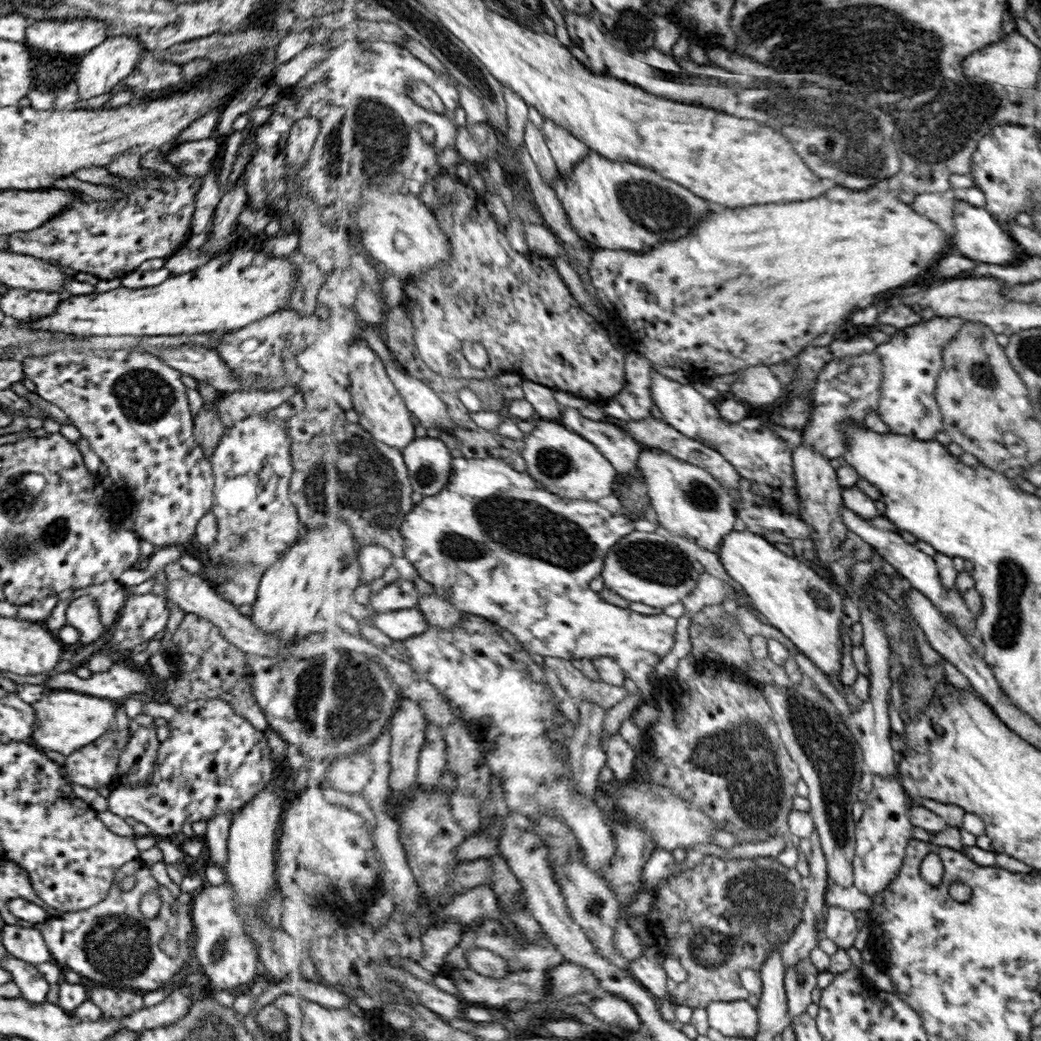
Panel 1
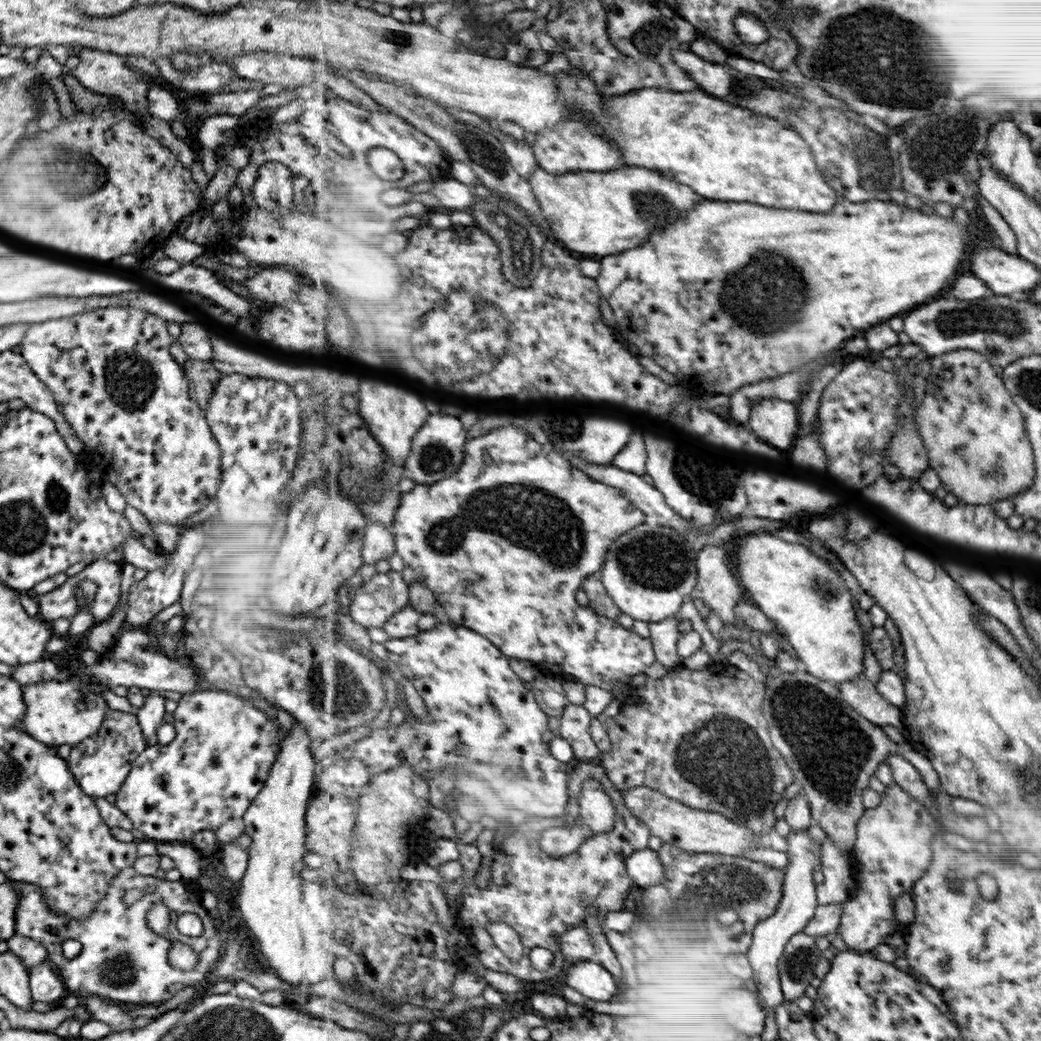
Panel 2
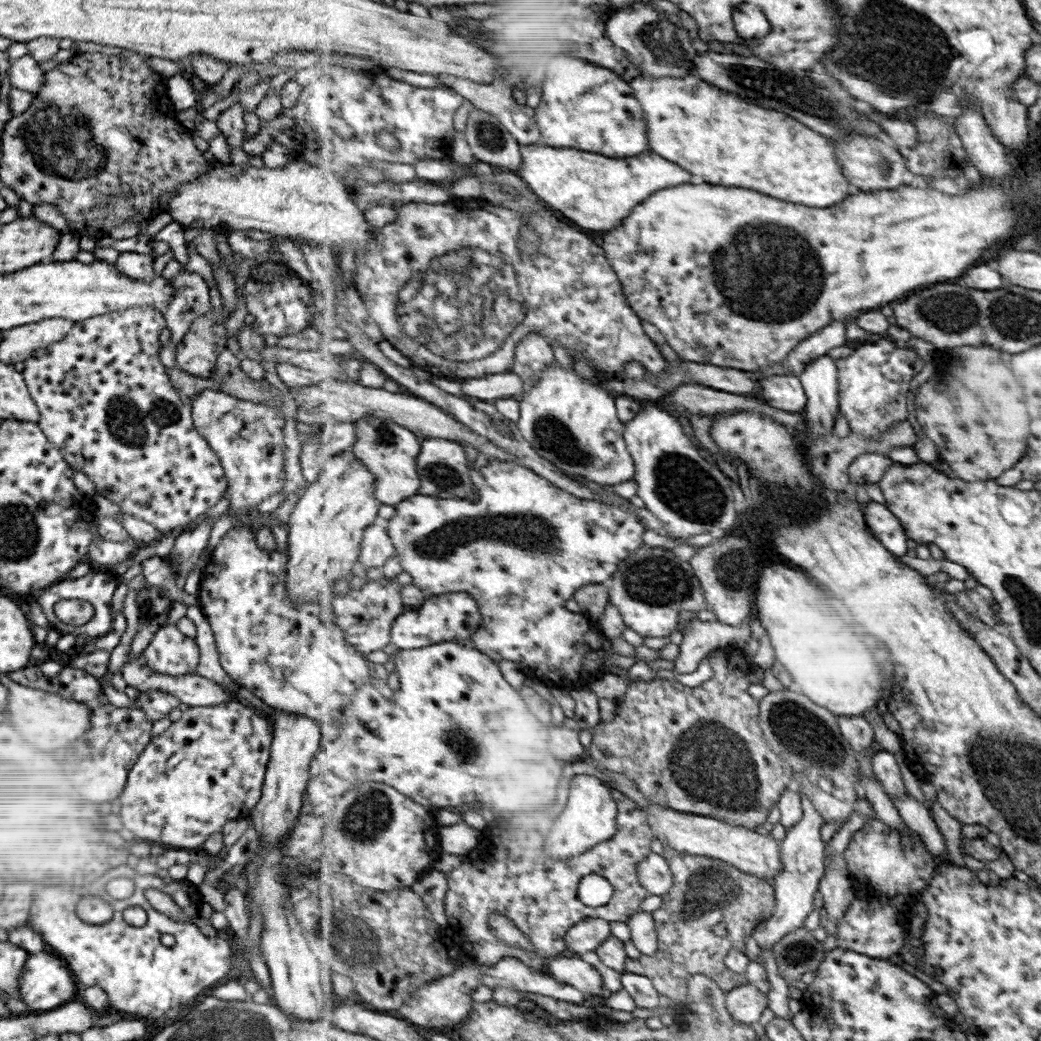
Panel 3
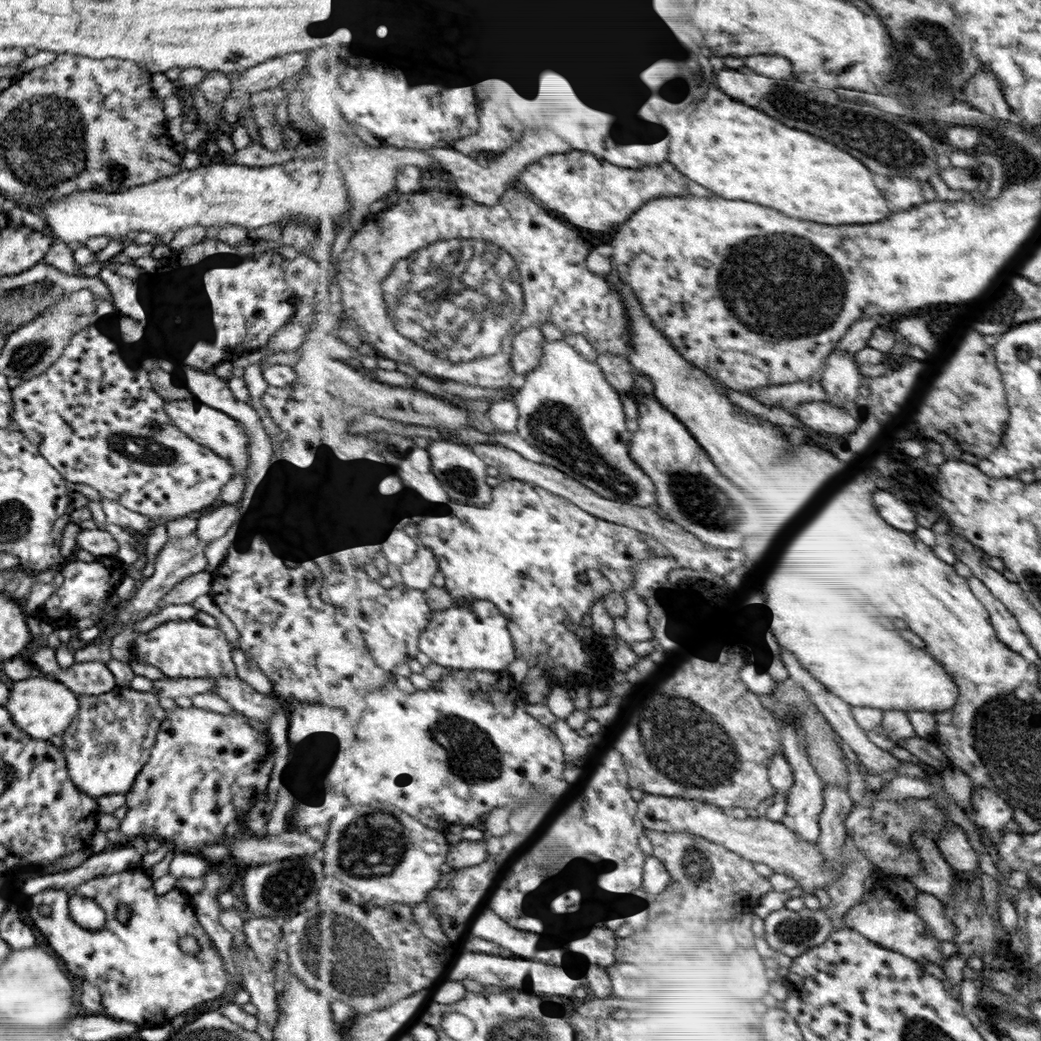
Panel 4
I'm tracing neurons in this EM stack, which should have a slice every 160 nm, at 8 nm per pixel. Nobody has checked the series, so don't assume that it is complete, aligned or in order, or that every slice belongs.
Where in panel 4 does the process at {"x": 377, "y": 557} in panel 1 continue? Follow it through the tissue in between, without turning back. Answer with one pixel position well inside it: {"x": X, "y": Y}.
{"x": 400, "y": 548}

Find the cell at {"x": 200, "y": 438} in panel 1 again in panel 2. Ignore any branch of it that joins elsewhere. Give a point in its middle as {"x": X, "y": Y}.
{"x": 201, "y": 378}

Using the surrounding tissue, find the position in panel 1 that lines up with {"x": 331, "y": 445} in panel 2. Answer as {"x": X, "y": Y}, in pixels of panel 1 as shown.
{"x": 329, "y": 456}

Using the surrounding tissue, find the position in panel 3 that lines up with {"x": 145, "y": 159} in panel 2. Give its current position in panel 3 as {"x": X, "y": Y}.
{"x": 150, "y": 142}

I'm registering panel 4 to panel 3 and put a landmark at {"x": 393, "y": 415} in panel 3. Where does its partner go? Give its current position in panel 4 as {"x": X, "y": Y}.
{"x": 397, "y": 420}

